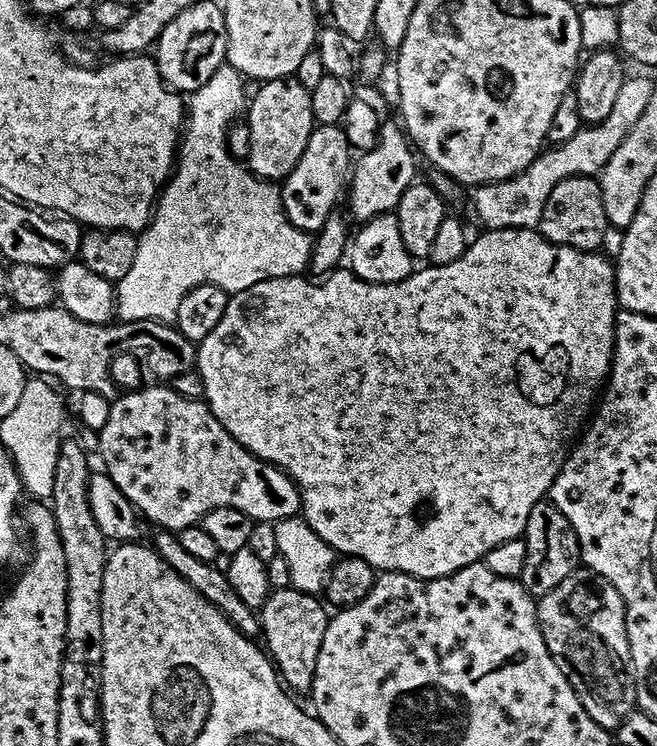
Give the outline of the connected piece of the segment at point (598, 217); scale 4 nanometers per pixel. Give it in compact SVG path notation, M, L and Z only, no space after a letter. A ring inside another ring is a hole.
M571 176L558 182L558 186L550 190L550 198L546 198L538 231L552 244L570 246L583 252L597 251L604 235L610 232L606 210L602 204L599 179L596 176Z

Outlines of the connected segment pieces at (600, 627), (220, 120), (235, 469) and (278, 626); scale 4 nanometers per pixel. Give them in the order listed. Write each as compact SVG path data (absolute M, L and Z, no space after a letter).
M581 567L572 572L570 578L558 582L554 590L536 600L536 621L550 654L556 659L556 665L568 675L586 714L590 714L590 718L594 718L598 726L609 730L619 729L622 721L632 715L637 702L636 678L626 638L624 603L618 590L614 590L614 586L610 586L610 582L606 582L606 578L602 578L597 572Z
M225 62L221 65L220 68L218 68L216 71L214 71L213 76L210 78L208 82L206 82L205 85L203 85L201 88L197 89L196 92L191 93L187 97L186 100L186 123L182 129L182 135L180 138L180 142L178 145L178 155L176 158L176 163L174 165L174 171L168 181L167 184L163 185L161 187L159 193L158 193L158 199L154 205L154 211L152 213L152 218L148 222L147 228L143 229L139 233L138 236L138 242L137 242L137 253L134 256L134 262L133 265L130 266L130 270L127 271L126 276L122 277L120 280L115 281L114 287L115 287L115 315L119 317L121 321L127 322L130 320L162 320L165 322L172 322L175 321L176 315L178 314L178 302L182 302L182 298L186 298L186 294L190 290L194 290L194 286L202 286L203 284L213 284L214 286L222 286L222 290L226 290L227 292L234 293L234 292L241 292L242 290L246 290L250 286L254 286L258 282L262 282L263 280L269 280L270 278L282 278L283 276L298 276L301 275L309 267L310 261L312 259L312 240L310 239L309 233L303 232L301 228L298 226L294 226L291 222L288 220L288 216L284 213L284 203L282 202L282 198L280 197L280 188L277 187L275 183L259 179L255 176L255 174L249 170L243 163L240 164L238 161L235 160L234 157L232 157L232 152L230 149L228 149L228 127L231 126L232 123L235 122L236 119L241 119L242 113L245 111L246 108L246 96L244 100L244 84L246 84L245 77L240 75L240 71L237 70L237 68L233 68L231 64Z
M143 386L136 391L125 391L120 394L117 400L113 399L110 403L110 418L106 418L106 426L98 429L100 436L100 456L104 459L102 464L103 471L114 482L114 486L118 486L118 490L122 490L122 494L126 494L126 498L130 498L130 502L136 507L141 517L150 519L164 530L179 530L189 528L191 524L203 521L204 515L215 508L233 508L234 510L242 510L246 515L252 517L253 521L269 520L275 522L277 520L285 520L288 516L297 515L301 511L300 506L300 489L296 487L295 482L288 473L281 468L277 468L275 464L268 464L264 460L259 460L257 456L250 450L246 450L229 434L226 426L222 426L222 422L218 422L218 418L208 409L207 403L203 399L191 400L188 396L183 396L180 392L175 392L172 386L156 386L160 388L150 388Z
M294 587L278 588L269 591L268 601L258 612L266 651L275 664L281 681L293 693L307 693L311 689L318 650L322 646L322 634L326 634L330 619L330 612L327 612L329 609L316 600L319 599L310 592L299 592Z

